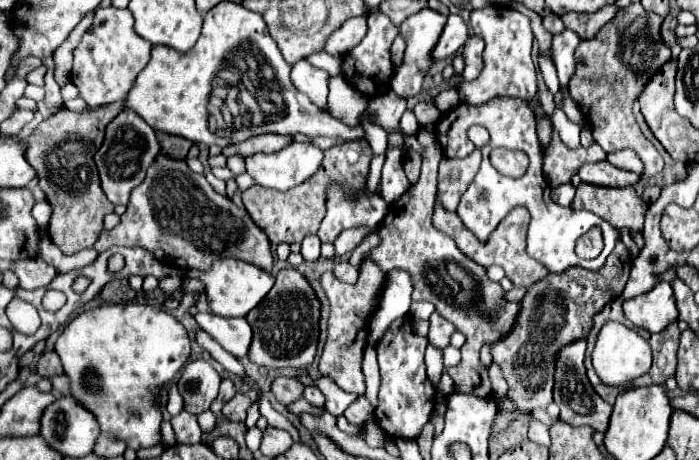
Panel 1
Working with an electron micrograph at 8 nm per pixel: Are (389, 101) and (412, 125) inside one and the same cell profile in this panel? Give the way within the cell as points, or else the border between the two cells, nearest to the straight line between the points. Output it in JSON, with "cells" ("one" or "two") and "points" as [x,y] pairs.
{"cells":"two","points":[[401,131],[400,120],[404,112],[407,110]]}

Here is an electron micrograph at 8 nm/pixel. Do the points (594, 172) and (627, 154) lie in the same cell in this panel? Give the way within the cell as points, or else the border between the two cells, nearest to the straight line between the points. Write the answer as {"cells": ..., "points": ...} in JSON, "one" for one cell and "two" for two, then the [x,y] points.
{"cells":"two","points":[[606,160],[609,163],[611,163],[611,165],[614,165],[619,169],[624,169],[625,171],[630,171],[631,173],[639,174],[641,177]]}

